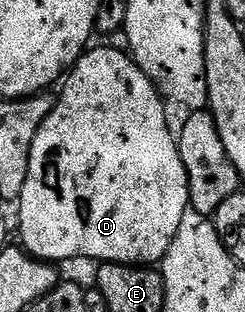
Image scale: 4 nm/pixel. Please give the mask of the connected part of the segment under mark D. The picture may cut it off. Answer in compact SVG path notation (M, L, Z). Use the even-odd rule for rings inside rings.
M108 44L95 45L87 49L78 59L78 63L69 70L61 83L62 91L56 94L52 112L40 124L36 132L36 140L32 140L32 152L28 164L28 180L24 180L24 192L16 203L18 209L18 234L22 237L21 249L31 258L43 262L59 264L69 258L95 258L95 263L119 262L125 266L144 266L161 263L170 251L170 245L178 230L187 221L186 214L190 210L190 189L188 188L188 172L184 172L184 160L180 160L180 152L176 138L170 134L170 127L165 120L164 99L158 89L144 76L133 58L125 50L113 50Z

